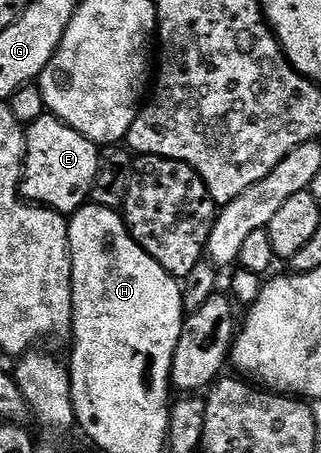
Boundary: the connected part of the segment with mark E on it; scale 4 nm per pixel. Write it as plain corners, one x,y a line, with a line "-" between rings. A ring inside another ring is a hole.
50,112
33,120
26,127
25,137
27,155
23,158
23,176
19,180
20,195
34,205
57,210
64,216
74,214
91,197
100,147

